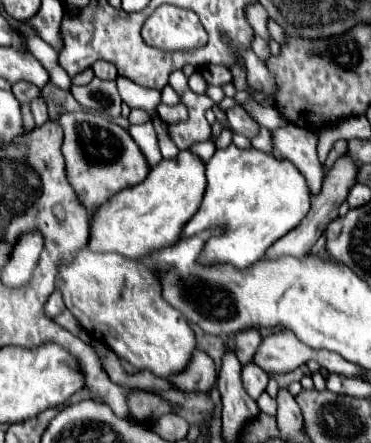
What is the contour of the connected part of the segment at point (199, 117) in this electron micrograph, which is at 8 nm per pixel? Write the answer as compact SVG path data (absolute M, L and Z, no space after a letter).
M177 70L169 76L169 84L173 86L173 90L179 94L181 102L189 110L187 122L179 122L169 128L171 140L175 142L177 148L187 150L193 142L205 142L209 138L211 130L209 130L209 122L205 120L205 110L211 108L213 102L209 96L199 96L195 92L191 92L187 78L181 70Z

